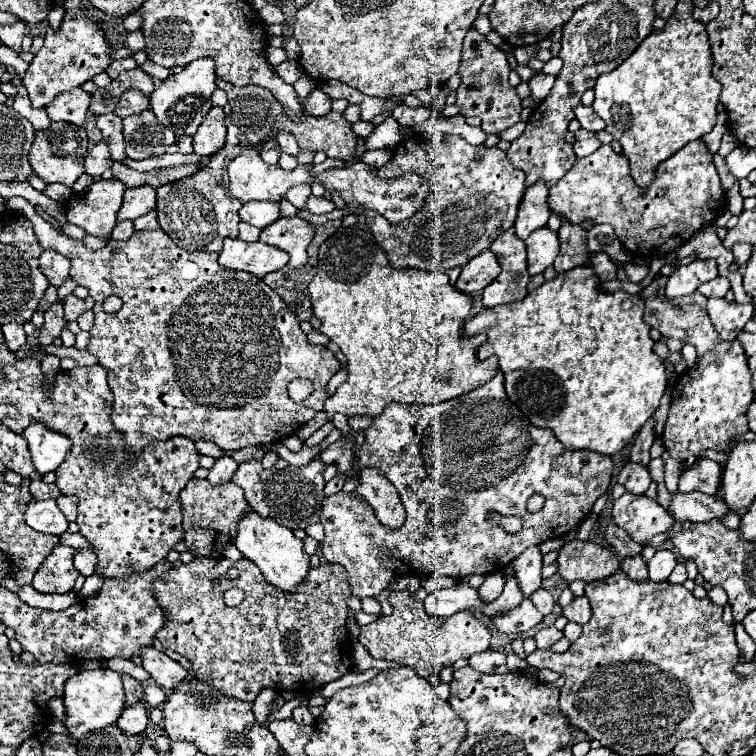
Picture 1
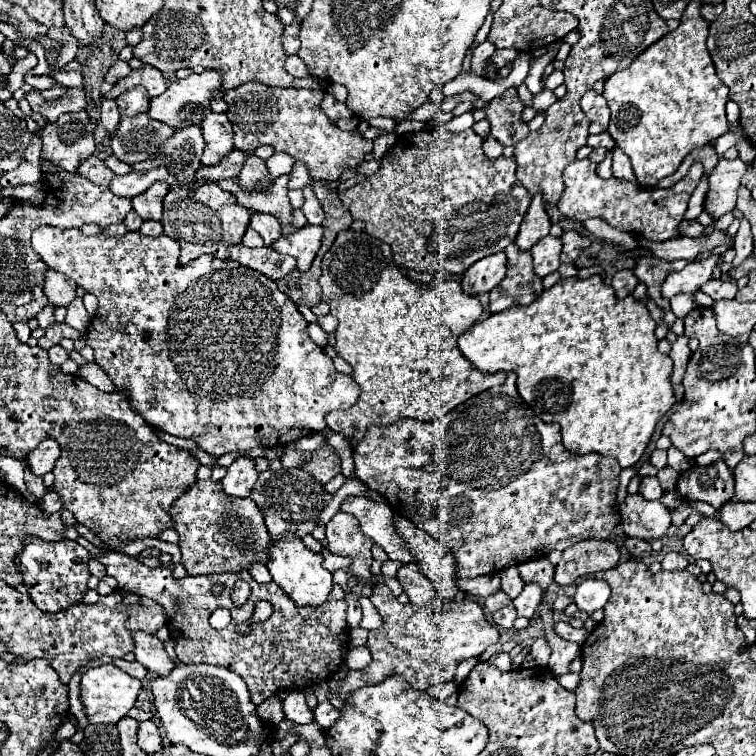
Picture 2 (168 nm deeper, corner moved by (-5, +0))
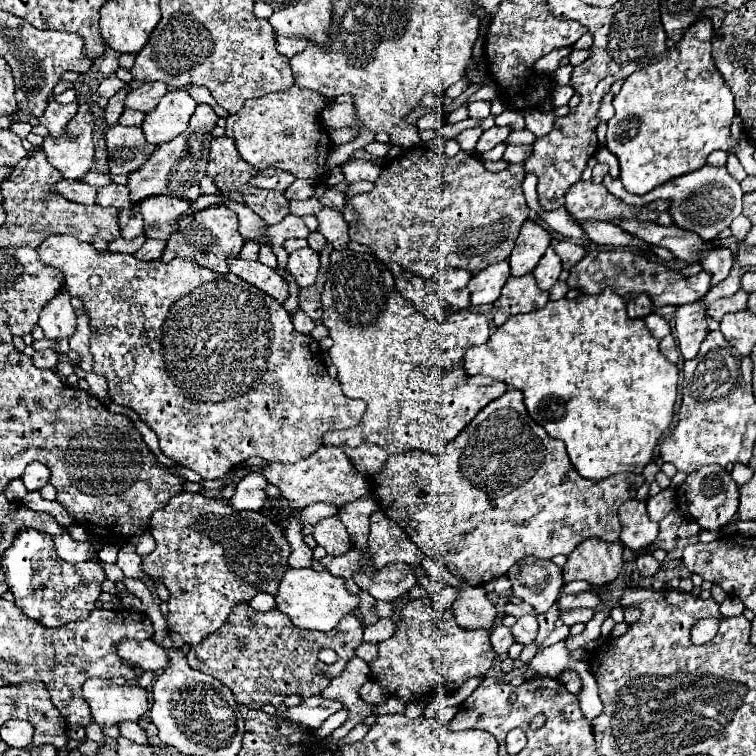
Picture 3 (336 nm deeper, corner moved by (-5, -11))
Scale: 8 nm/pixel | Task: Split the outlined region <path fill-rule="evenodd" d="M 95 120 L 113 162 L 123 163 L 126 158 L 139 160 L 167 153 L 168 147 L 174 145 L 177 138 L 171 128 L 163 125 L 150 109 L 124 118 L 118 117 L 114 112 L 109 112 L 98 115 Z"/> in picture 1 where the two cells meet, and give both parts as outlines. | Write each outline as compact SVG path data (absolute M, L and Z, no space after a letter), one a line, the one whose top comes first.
M150 109L124 117L123 136L126 156L134 160L167 153L177 138Z
M109 112L98 115L95 120L97 128L101 131L103 140L108 146L111 159L113 162L123 163L127 158L123 136L123 118L118 117L114 112Z

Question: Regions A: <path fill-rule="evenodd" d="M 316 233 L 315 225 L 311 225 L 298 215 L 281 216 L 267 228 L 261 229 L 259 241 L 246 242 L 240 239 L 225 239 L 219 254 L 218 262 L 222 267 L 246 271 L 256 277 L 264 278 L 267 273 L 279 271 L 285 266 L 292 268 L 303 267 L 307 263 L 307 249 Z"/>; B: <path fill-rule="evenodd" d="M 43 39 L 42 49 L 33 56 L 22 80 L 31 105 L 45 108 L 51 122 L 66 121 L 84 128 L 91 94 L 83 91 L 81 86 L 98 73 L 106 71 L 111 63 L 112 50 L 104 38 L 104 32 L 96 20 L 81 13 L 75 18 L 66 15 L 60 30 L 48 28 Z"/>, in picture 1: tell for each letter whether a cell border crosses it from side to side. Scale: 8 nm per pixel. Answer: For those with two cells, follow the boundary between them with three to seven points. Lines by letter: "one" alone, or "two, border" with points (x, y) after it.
A: two, border (259, 239), (262, 243), (270, 244), (283, 250), (289, 257), (288, 265)
B: two, border (80, 87), (76, 86), (60, 92), (45, 108)

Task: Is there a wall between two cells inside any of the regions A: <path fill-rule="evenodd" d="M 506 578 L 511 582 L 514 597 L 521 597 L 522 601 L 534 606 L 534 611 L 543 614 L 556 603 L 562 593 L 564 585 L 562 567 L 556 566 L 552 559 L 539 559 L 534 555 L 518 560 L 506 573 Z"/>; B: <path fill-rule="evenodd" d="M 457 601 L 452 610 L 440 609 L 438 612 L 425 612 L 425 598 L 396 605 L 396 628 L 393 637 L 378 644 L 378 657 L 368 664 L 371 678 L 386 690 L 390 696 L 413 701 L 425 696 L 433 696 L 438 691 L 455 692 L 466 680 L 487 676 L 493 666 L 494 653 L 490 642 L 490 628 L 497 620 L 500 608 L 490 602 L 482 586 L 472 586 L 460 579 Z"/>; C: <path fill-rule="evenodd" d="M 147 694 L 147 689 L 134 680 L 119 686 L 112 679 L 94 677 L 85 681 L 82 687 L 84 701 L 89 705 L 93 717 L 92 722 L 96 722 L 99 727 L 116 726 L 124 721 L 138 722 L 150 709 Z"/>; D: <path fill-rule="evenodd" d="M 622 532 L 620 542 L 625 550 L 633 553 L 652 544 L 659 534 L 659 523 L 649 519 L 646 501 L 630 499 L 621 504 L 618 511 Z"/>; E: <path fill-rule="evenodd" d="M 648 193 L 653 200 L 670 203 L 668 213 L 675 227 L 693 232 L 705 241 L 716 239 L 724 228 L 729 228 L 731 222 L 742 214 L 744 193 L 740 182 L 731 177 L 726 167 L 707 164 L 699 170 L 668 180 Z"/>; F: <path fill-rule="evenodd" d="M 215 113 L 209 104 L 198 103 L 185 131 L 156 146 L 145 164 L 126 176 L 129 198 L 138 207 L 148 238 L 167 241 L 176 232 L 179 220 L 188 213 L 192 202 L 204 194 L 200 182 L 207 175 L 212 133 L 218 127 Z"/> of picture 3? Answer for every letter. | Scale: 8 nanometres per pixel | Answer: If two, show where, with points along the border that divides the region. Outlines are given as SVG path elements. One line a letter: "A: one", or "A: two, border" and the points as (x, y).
A: one
B: two, border (452, 610), (456, 623), (463, 628), (484, 628), (489, 631)
C: one
D: one
E: one
F: two, border (191, 203), (180, 197), (158, 194), (151, 195), (136, 205)

